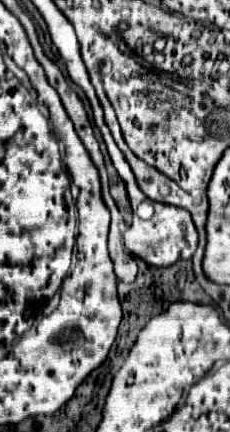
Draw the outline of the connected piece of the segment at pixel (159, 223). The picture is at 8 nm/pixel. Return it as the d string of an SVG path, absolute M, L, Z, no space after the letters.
M153 203L153 207L155 213L149 221L133 219L131 227L125 233L125 247L131 251L131 255L143 259L153 267L169 267L179 259L191 259L199 241L191 215L181 207L171 207L163 203Z

